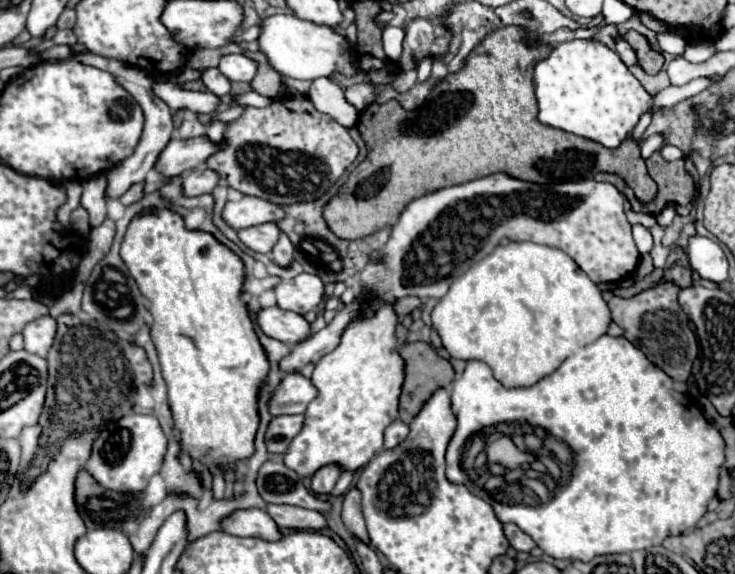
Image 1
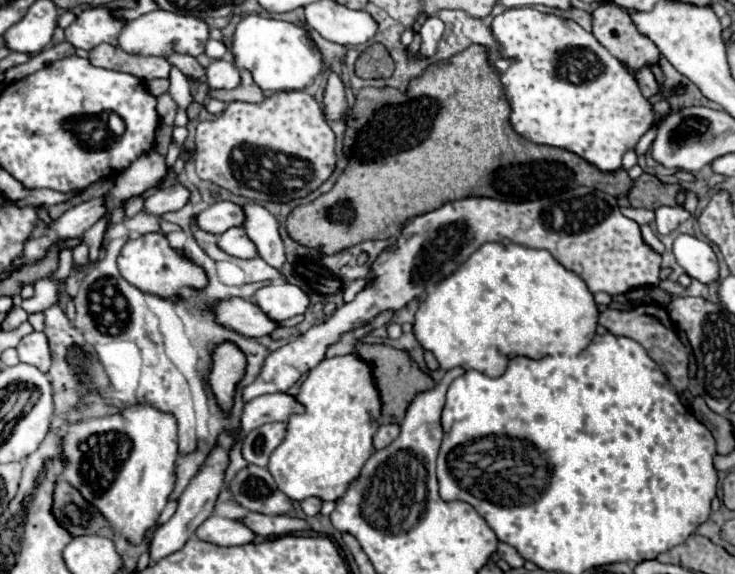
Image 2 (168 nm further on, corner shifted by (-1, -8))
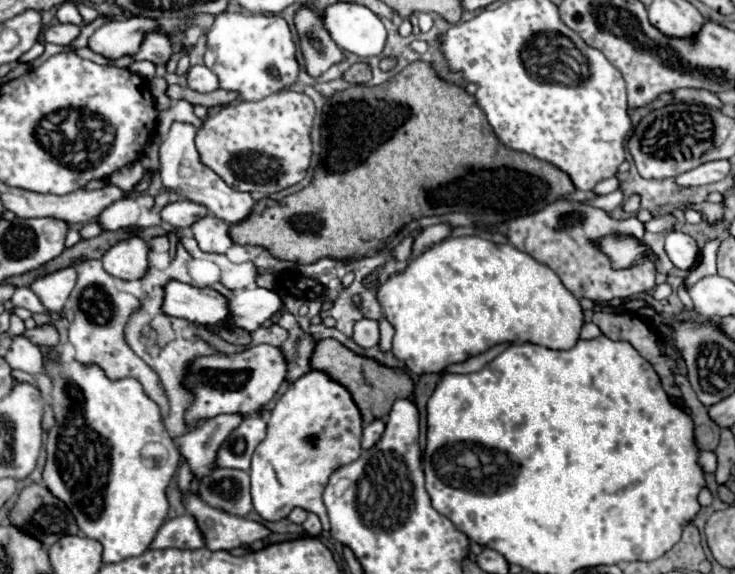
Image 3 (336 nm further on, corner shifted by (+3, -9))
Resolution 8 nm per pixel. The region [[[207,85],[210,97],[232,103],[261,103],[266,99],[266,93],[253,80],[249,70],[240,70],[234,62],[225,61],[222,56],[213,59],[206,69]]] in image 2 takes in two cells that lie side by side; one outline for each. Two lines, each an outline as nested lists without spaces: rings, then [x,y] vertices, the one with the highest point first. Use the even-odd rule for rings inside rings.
[[[222,56],[213,59],[206,69],[207,85],[210,90],[231,90],[241,83],[241,72],[234,62],[225,61]]]
[[[242,70],[241,83],[231,90],[209,90],[210,97],[232,103],[232,101],[241,101],[246,103],[261,103],[266,99],[266,93],[260,89],[253,80],[249,70]]]

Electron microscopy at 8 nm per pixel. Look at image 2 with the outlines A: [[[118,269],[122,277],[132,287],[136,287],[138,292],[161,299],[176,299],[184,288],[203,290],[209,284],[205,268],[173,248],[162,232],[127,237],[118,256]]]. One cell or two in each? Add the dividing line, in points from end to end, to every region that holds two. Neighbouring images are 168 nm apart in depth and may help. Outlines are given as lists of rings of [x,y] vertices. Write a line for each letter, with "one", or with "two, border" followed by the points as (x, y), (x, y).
A: one

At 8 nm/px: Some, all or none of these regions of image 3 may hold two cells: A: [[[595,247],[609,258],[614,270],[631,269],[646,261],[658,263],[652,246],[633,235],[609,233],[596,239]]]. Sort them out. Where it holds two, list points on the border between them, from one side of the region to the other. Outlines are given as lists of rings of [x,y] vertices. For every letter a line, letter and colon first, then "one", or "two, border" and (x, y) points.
A: one

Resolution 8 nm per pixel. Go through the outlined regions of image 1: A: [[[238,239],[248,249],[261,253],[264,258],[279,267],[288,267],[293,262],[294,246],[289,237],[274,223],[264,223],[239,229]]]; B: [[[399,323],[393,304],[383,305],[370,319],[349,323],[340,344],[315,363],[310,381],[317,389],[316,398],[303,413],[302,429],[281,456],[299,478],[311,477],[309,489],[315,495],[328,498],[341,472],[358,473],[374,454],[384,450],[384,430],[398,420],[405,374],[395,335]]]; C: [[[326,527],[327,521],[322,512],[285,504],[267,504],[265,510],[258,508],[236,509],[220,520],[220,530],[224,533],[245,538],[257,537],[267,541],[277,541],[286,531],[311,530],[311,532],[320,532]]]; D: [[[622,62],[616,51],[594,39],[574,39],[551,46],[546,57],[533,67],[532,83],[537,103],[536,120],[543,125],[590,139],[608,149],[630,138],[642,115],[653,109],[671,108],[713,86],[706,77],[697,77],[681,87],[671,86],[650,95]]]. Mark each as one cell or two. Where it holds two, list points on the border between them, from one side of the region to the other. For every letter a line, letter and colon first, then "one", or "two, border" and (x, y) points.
A: two, border (280, 230), (271, 248), (269, 257)
B: two, border (340, 472), (333, 463), (326, 464), (311, 478)
C: two, border (265, 509), (265, 512), (273, 522), (283, 531)
D: one

